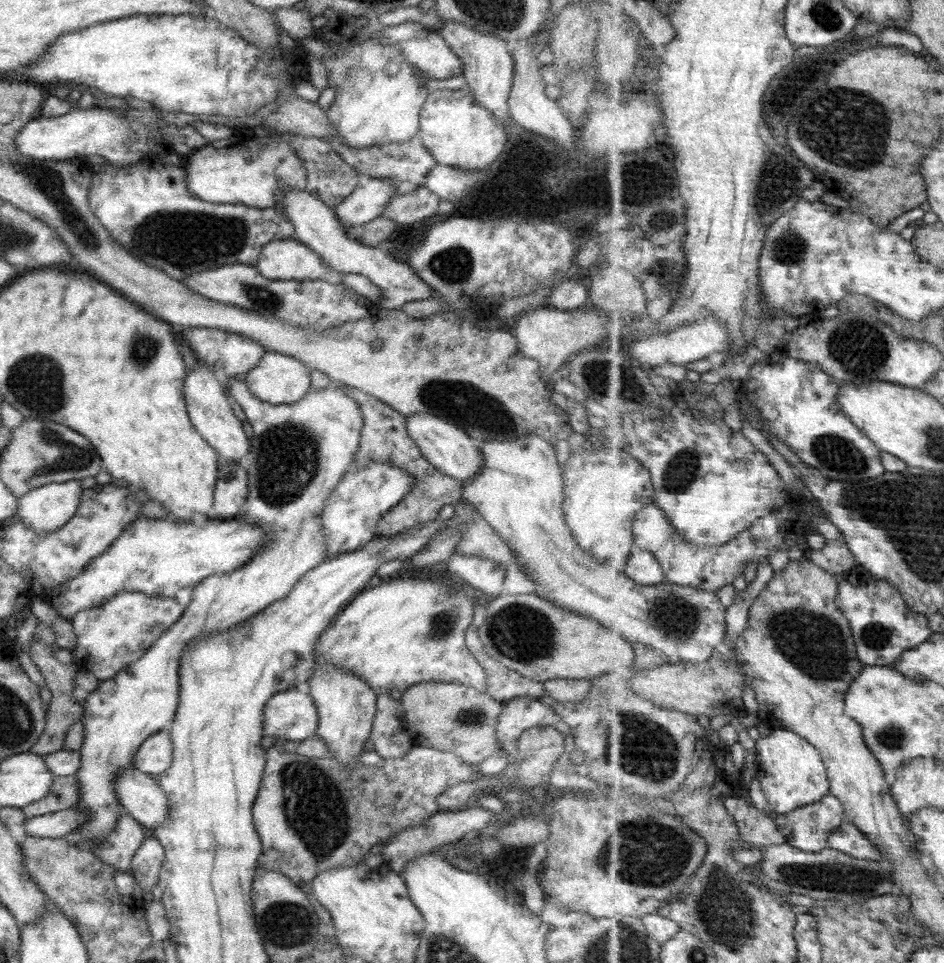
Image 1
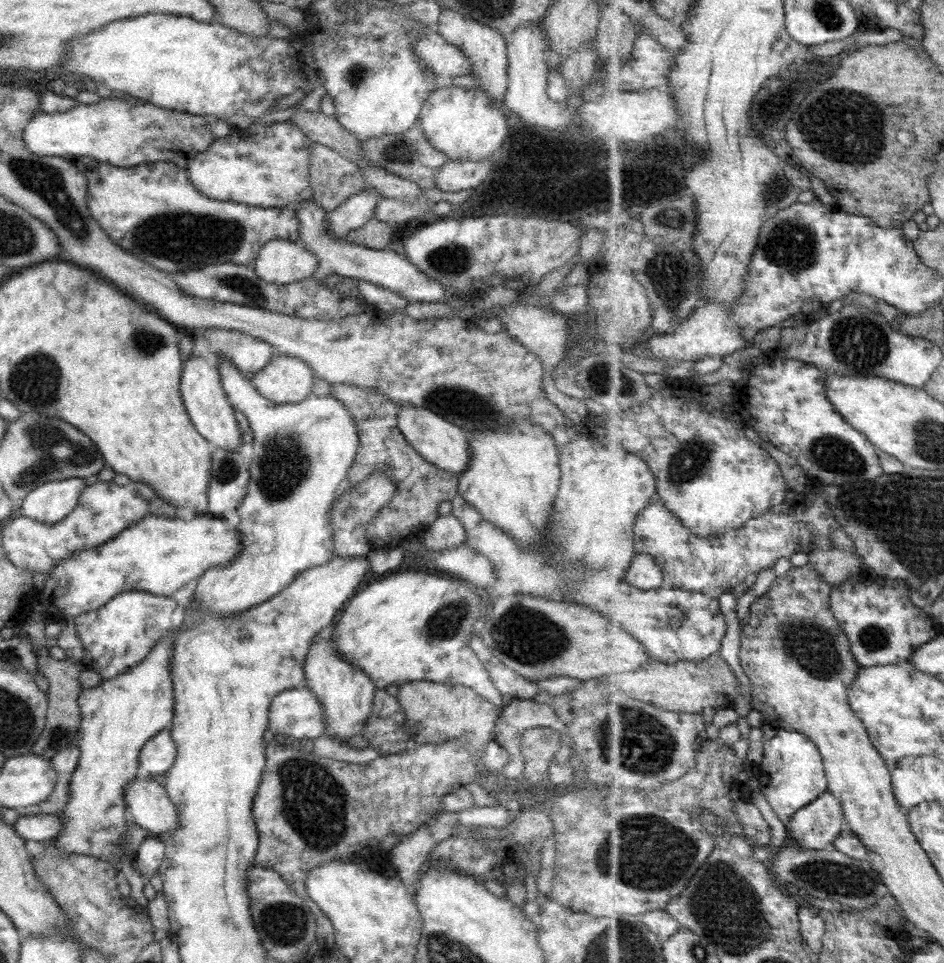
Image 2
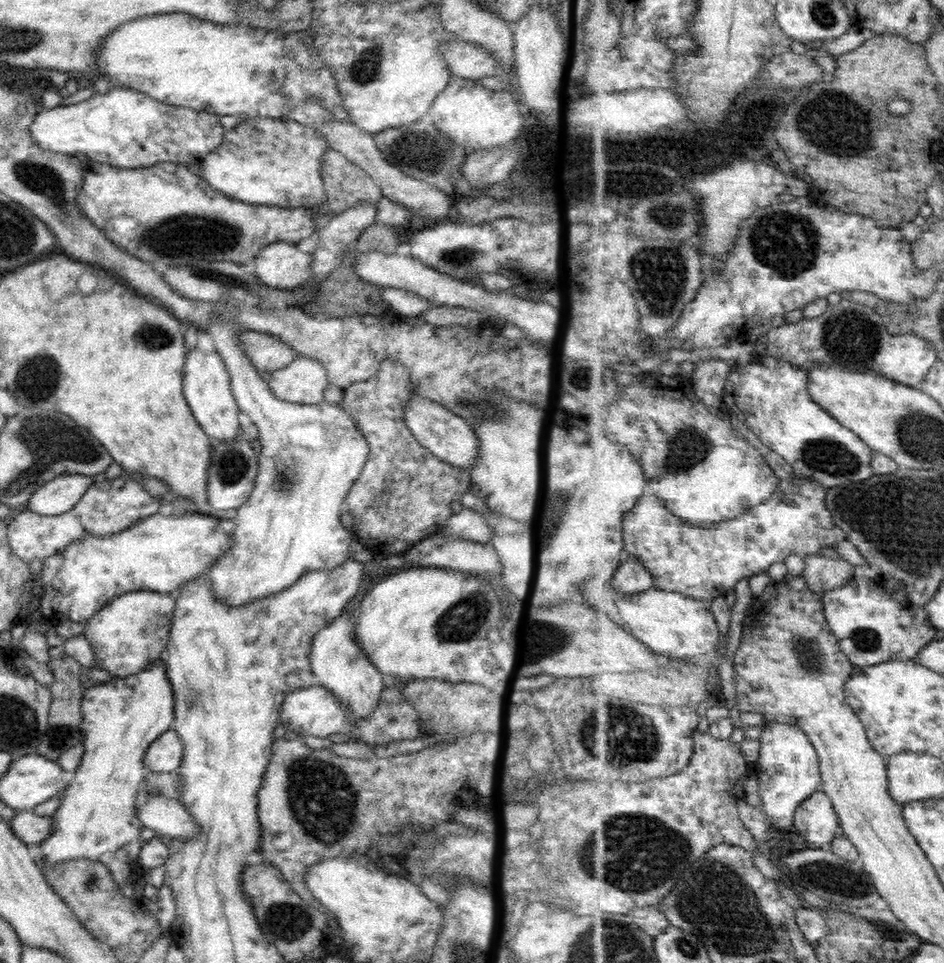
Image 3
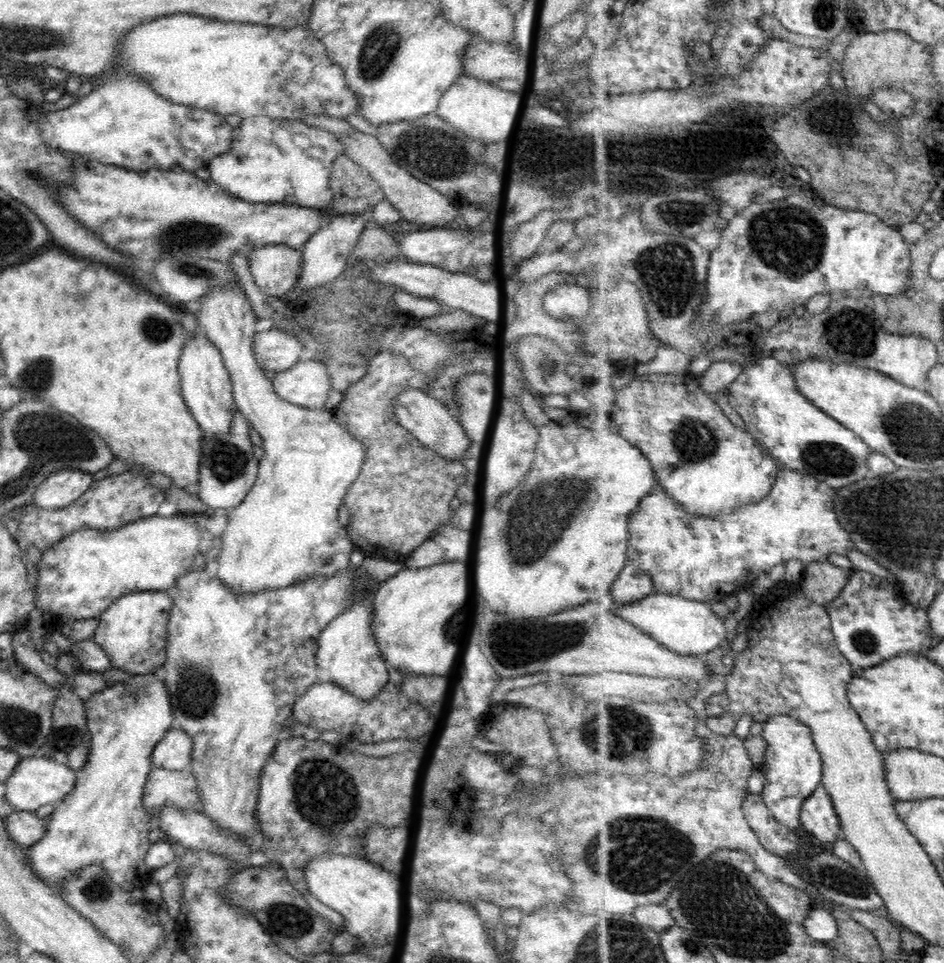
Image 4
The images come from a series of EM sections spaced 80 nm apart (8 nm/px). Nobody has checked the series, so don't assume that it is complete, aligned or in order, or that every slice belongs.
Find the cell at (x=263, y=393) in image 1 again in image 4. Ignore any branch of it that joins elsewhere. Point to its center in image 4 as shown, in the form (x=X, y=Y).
(x=307, y=384)

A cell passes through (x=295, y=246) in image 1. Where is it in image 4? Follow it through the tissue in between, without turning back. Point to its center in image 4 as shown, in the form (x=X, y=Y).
(x=274, y=269)

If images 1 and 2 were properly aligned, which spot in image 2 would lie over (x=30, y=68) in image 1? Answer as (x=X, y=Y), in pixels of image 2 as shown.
(x=30, y=68)

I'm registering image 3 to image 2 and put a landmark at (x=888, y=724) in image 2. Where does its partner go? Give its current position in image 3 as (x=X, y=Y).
(x=884, y=724)

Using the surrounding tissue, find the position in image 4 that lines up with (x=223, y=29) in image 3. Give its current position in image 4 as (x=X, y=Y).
(x=225, y=30)

